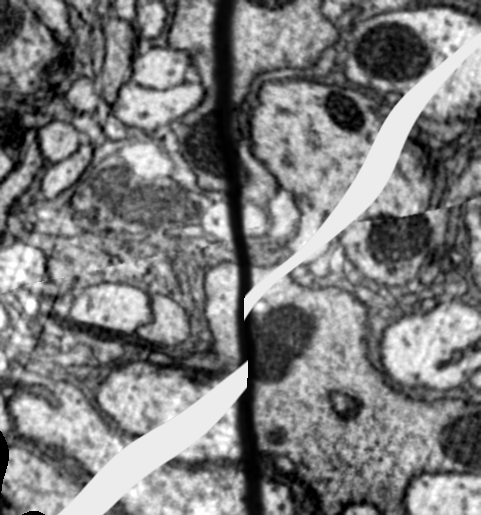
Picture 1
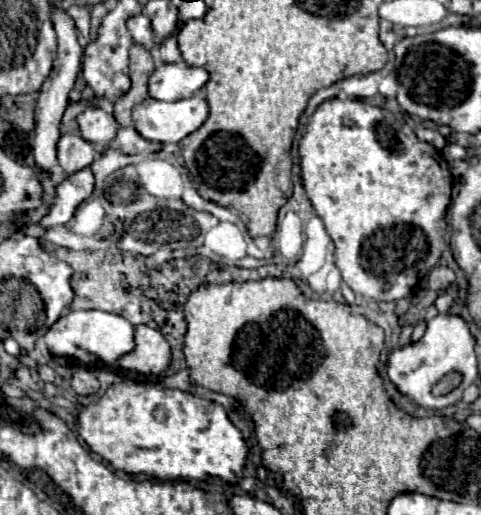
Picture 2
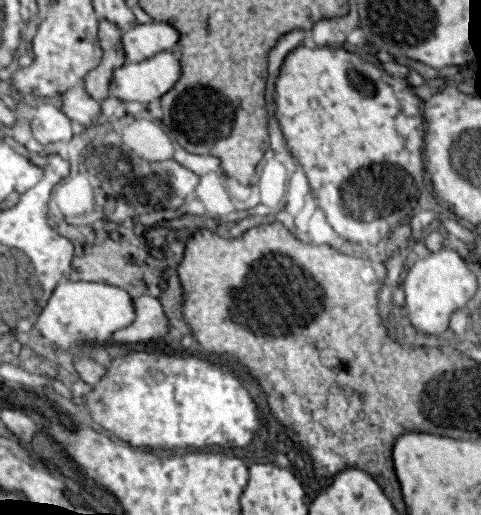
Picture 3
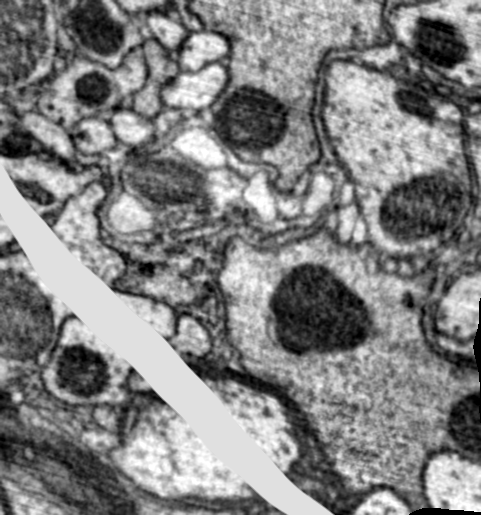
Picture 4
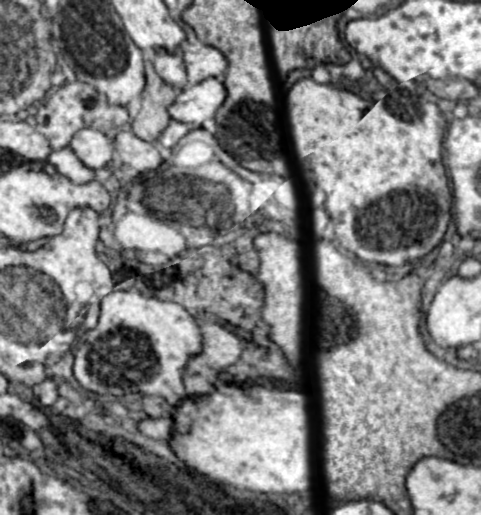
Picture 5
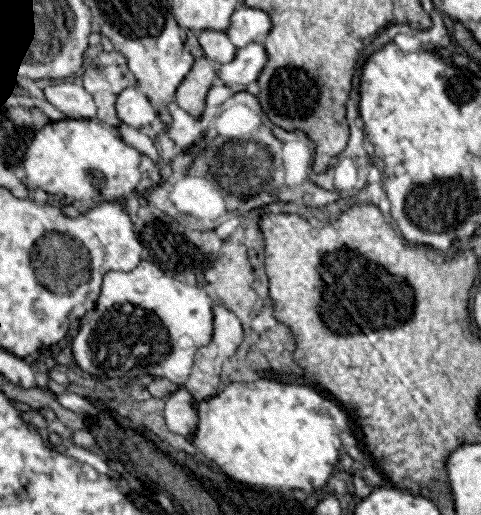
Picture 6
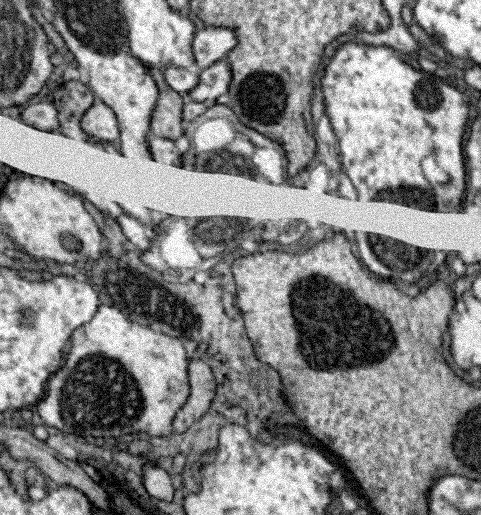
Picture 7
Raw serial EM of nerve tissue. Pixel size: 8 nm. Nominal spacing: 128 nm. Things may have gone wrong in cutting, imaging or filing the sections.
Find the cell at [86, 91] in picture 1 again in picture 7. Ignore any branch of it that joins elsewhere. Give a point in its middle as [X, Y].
[165, 154]

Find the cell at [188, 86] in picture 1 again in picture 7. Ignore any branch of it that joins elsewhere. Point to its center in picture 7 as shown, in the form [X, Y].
[215, 79]

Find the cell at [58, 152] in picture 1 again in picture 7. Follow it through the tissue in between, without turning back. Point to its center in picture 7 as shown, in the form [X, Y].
[101, 122]

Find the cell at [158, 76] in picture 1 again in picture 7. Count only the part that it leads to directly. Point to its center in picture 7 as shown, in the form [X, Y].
[212, 44]

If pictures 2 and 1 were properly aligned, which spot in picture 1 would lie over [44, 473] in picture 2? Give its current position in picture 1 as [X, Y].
[76, 453]

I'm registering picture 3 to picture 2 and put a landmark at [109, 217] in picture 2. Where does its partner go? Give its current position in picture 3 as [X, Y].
[85, 186]

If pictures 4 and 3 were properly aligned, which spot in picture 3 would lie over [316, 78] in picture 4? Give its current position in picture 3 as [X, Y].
[272, 62]

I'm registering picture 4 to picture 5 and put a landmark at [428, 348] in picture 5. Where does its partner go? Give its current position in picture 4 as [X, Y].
[443, 344]

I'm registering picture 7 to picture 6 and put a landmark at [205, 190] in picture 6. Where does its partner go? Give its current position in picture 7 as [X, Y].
[166, 241]

